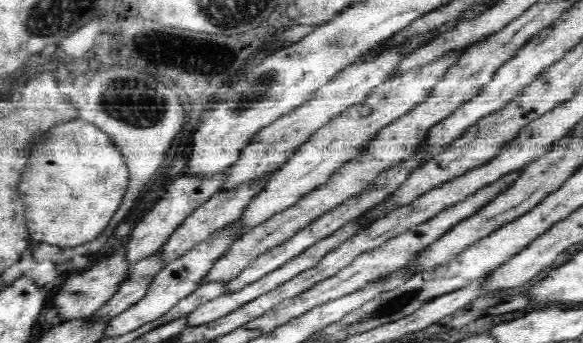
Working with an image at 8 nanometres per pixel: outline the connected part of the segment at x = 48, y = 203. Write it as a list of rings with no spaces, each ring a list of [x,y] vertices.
[[[71,120],[67,124],[59,124],[40,136],[41,140],[33,146],[29,164],[19,182],[19,194],[25,202],[25,220],[29,226],[29,234],[35,242],[47,242],[61,248],[79,246],[95,240],[109,224],[113,214],[119,208],[119,202],[125,196],[125,188],[129,186],[129,169],[120,149],[113,143],[109,133],[101,130],[96,124],[85,120]]]

